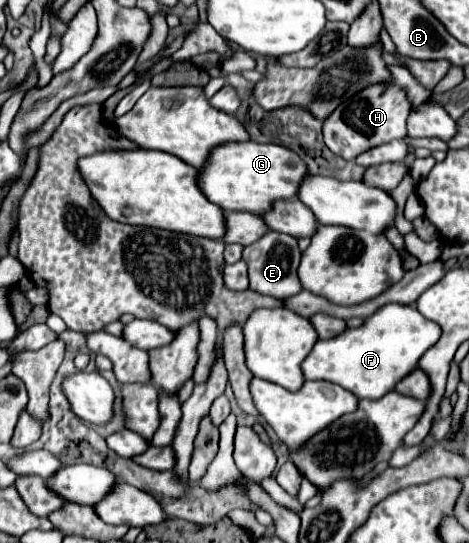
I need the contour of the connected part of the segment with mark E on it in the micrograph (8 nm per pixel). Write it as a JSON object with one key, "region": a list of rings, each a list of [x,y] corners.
{"region":[[[267,230],[263,238],[243,248],[243,260],[247,262],[247,268],[249,268],[249,288],[259,294],[275,296],[281,300],[289,298],[291,294],[297,294],[297,290],[301,288],[297,278],[299,258],[301,258],[301,252],[297,246],[297,238],[289,234],[279,234],[275,230]]]}

